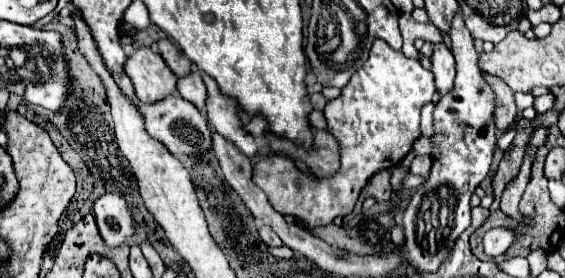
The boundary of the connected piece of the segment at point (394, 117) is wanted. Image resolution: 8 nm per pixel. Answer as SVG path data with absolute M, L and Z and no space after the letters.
M378 39L368 61L352 75L340 97L328 101L324 109L328 133L338 141L340 169L332 177L316 177L298 169L288 157L268 155L254 165L252 181L282 215L292 215L310 229L328 225L332 219L352 213L364 185L378 171L396 167L410 153L412 143L420 137L420 109L432 97L432 73Z

